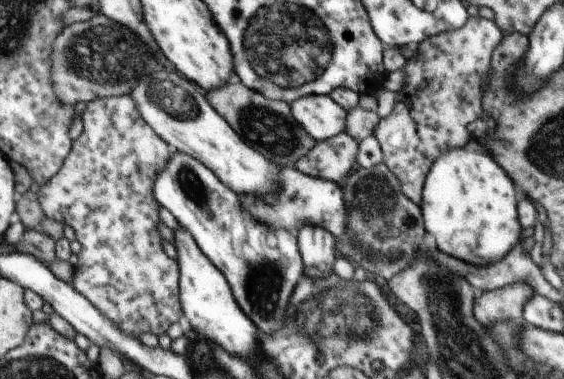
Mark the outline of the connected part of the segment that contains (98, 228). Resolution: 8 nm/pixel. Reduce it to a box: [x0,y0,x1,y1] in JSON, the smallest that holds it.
[37,95,184,340]

